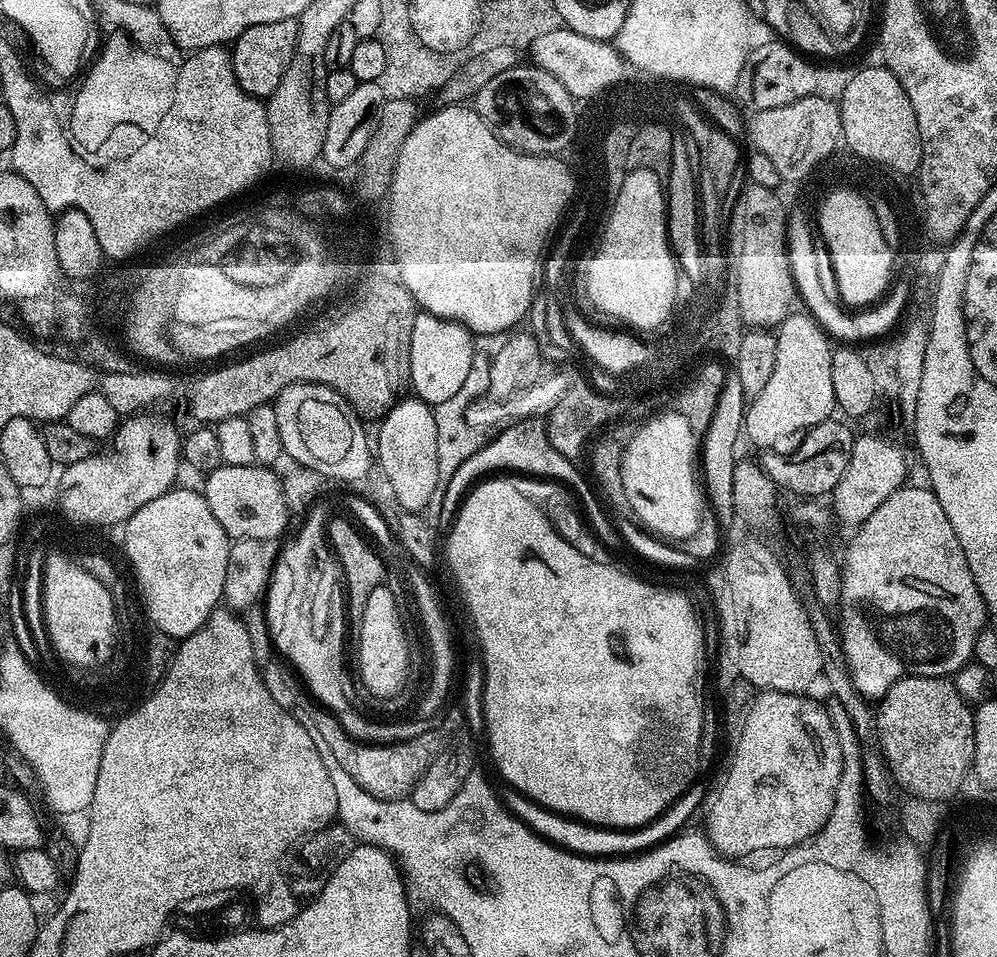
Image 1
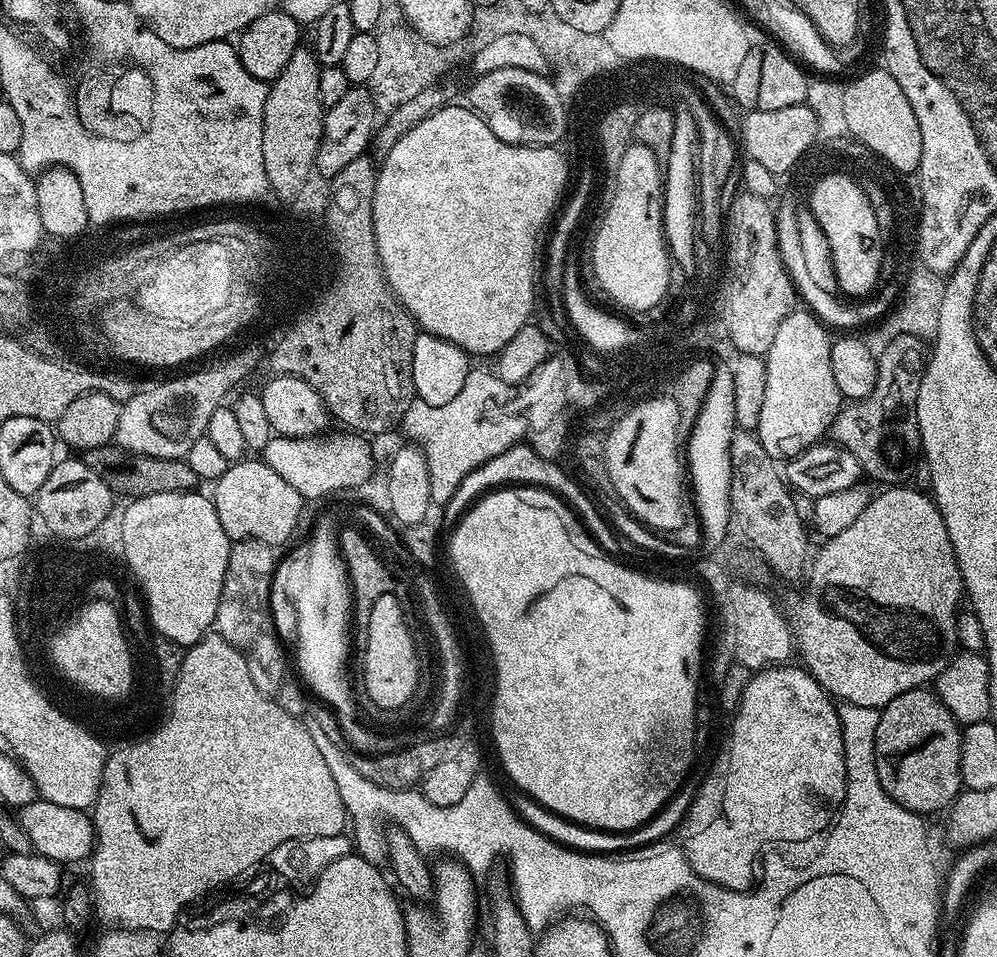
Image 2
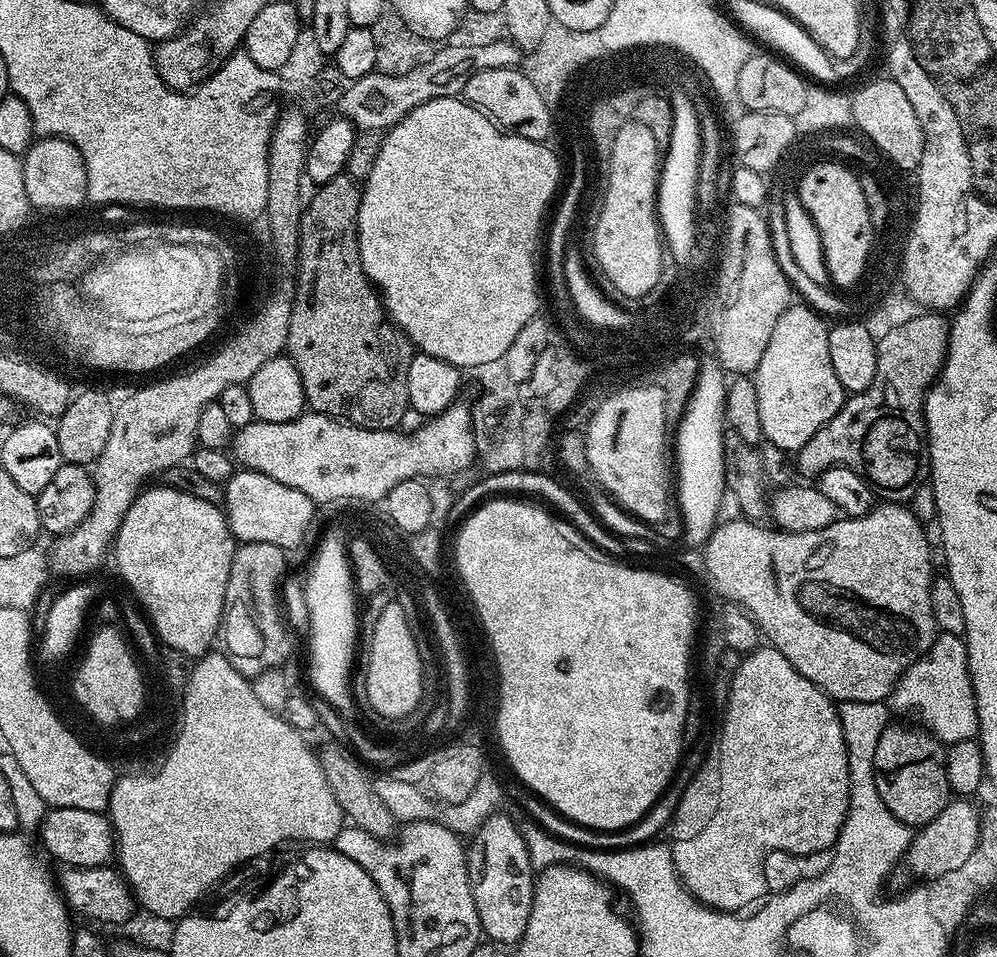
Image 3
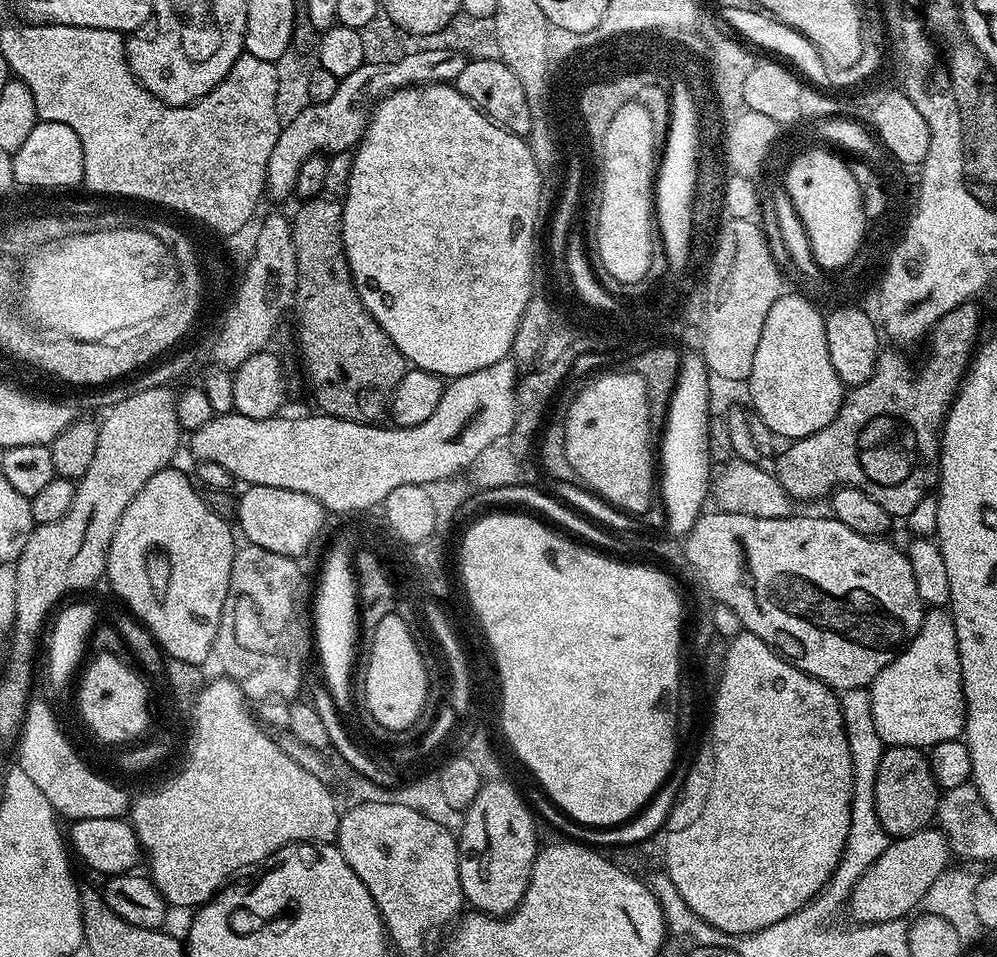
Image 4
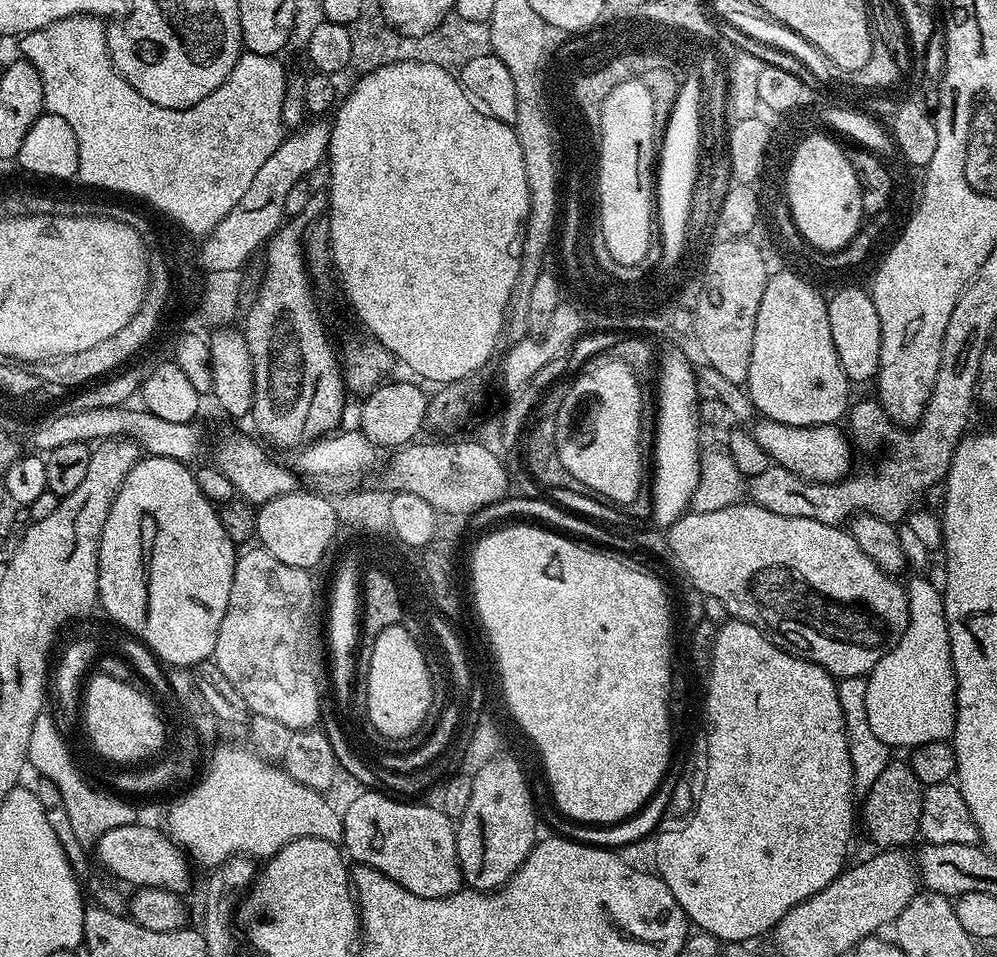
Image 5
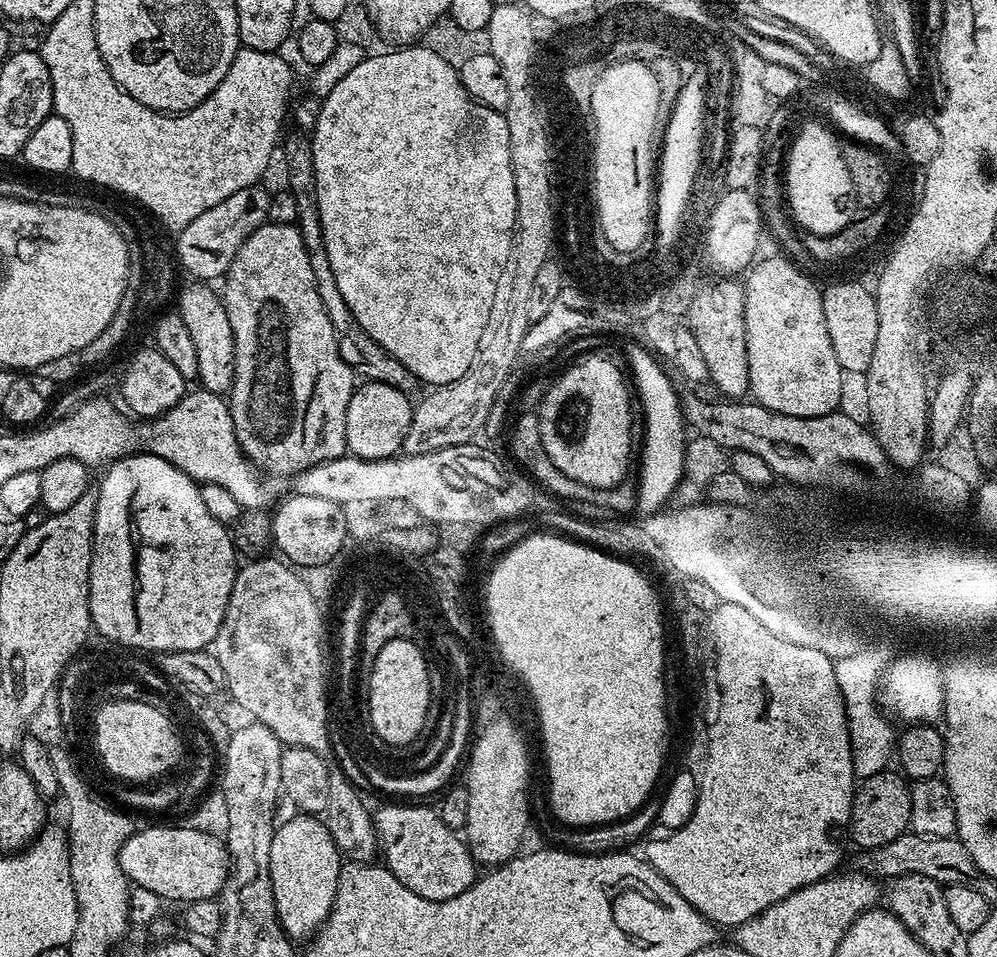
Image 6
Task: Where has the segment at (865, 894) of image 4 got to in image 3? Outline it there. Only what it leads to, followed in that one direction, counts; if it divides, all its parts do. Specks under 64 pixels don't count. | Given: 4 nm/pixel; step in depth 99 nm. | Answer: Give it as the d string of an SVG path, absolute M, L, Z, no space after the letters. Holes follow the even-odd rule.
M952 798L929 824L923 825L913 835L912 845L904 856L903 867L908 867L916 876L921 876L924 882L935 879L936 876L947 874L966 862L966 858L977 853L979 846L979 832L981 821L981 809L972 805L968 798Z

